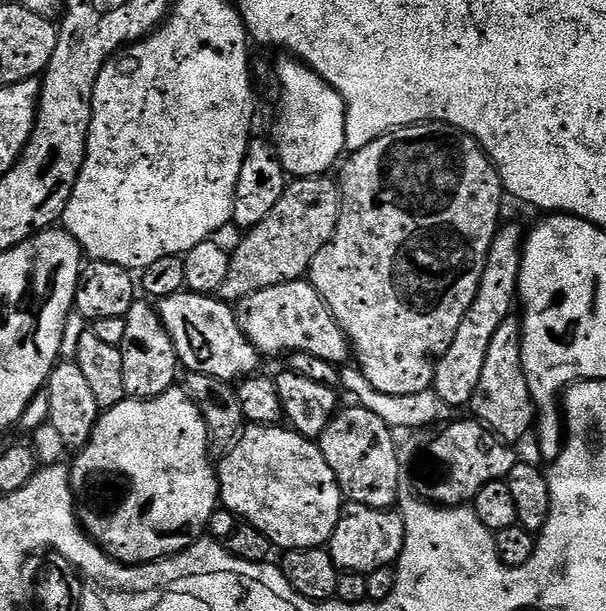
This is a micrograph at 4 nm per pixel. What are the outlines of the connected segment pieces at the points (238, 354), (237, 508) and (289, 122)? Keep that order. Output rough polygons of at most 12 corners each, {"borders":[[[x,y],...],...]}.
{"borders":[[[181,290],[158,311],[188,372],[229,382],[262,353],[231,303]],[[245,427],[220,504],[280,550],[327,545],[342,493],[316,440]],[[295,58],[280,79],[274,147],[289,177],[346,152],[340,92]]]}

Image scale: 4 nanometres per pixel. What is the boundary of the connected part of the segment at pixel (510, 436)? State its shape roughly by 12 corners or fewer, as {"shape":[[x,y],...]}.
{"shape":[[498,326],[471,415],[516,446],[536,406],[522,370],[524,329]]}

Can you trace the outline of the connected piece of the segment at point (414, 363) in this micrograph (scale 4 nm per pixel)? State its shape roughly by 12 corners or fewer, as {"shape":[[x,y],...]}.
{"shape":[[474,137],[343,161],[310,282],[388,395],[431,389],[502,223]]}

